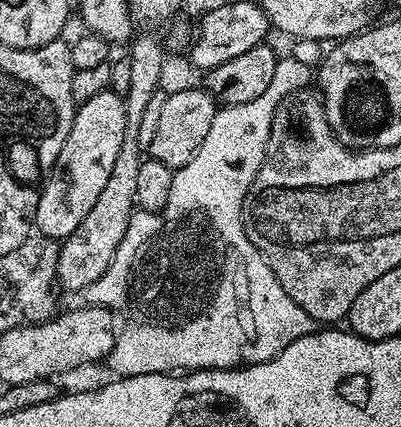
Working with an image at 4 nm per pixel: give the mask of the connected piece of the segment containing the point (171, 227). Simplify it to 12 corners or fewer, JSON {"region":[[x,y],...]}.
{"region":[[282,56],[83,290],[117,377],[258,365],[314,321],[247,239]]}

